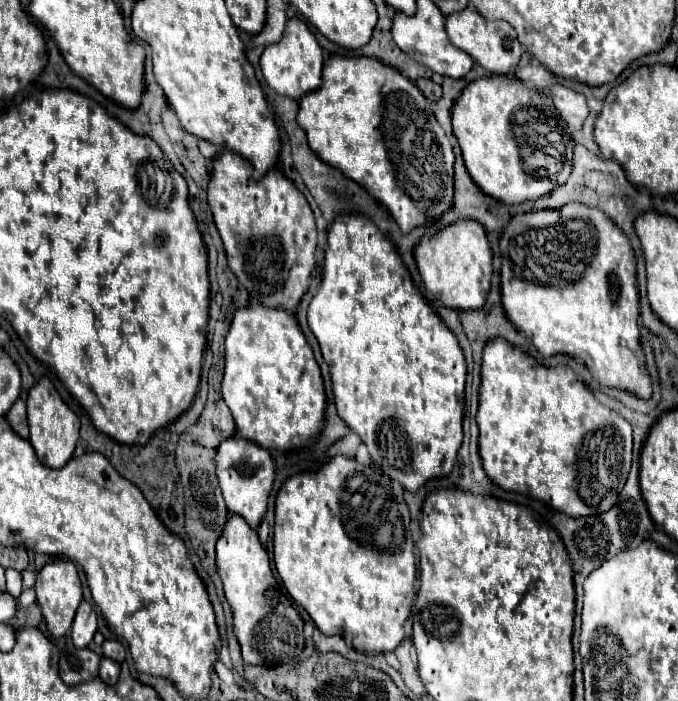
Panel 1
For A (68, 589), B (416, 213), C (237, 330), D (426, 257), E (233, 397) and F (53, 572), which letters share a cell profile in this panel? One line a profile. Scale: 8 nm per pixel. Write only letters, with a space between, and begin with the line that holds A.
A F
B
C E
D

